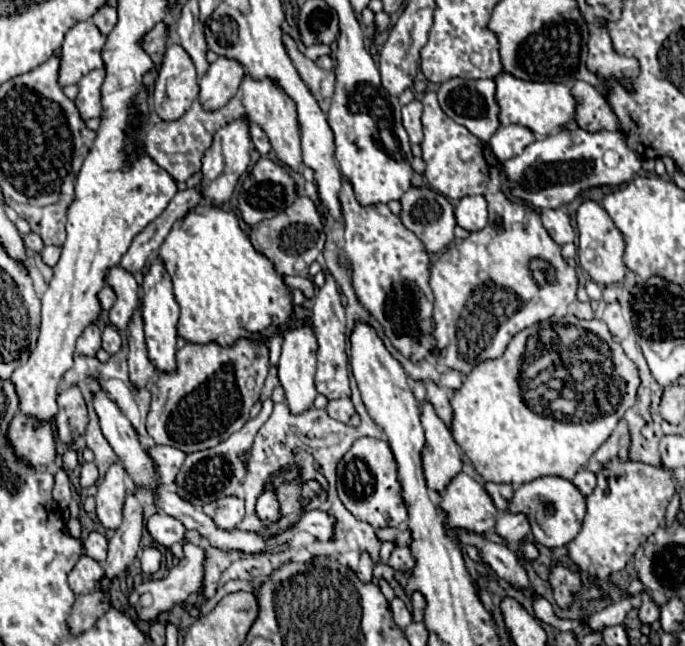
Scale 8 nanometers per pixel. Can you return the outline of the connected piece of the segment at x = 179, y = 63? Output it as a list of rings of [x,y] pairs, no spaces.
[[[171,44],[161,60],[153,92],[153,108],[161,120],[179,120],[199,96],[195,64],[179,44]]]

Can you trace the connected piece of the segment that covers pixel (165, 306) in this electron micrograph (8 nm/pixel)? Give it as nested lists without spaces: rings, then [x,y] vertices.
[[[153,258],[149,272],[143,276],[143,284],[141,284],[141,302],[143,302],[143,324],[145,324],[145,342],[147,342],[147,352],[149,358],[153,362],[153,366],[157,368],[157,372],[165,372],[165,374],[173,374],[177,372],[177,332],[175,332],[175,324],[179,318],[179,306],[175,302],[173,296],[173,288],[171,288],[171,278],[167,276],[167,270],[163,268],[159,258]]]

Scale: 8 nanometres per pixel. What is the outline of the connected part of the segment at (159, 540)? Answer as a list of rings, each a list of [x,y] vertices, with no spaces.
[[[153,514],[147,522],[147,530],[153,536],[155,544],[163,544],[167,548],[171,548],[175,542],[179,544],[187,544],[187,528],[183,526],[183,522],[175,520],[173,516],[167,514]]]

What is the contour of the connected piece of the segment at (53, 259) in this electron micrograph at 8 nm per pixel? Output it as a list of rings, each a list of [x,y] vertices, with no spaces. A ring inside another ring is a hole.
[[[45,246],[43,252],[41,252],[41,258],[43,258],[43,262],[45,262],[49,268],[53,268],[53,266],[57,264],[57,260],[59,260],[59,252],[61,252],[59,246]]]

